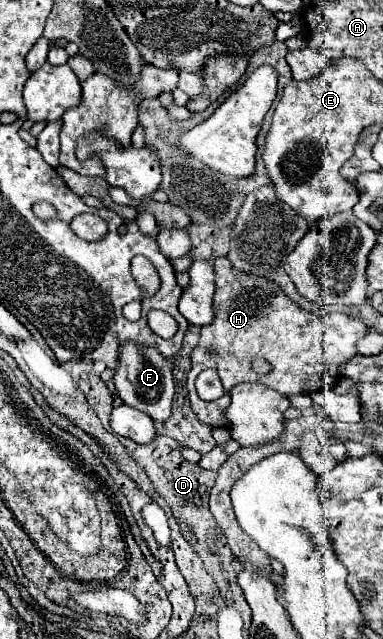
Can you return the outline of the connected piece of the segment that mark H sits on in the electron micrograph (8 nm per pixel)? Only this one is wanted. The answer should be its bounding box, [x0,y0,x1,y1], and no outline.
[187,258,367,426]

